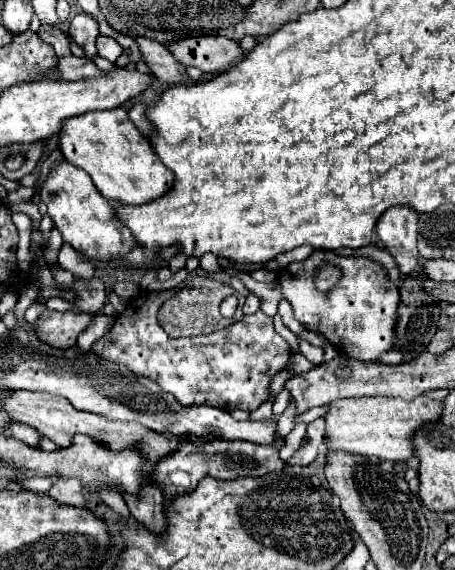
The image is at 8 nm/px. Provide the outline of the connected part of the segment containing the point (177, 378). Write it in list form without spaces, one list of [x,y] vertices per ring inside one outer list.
[[[145,293],[131,299],[115,325],[91,351],[101,359],[125,365],[135,375],[151,377],[163,391],[173,393],[183,407],[207,403],[225,411],[255,411],[261,403],[269,401],[269,383],[275,373],[287,367],[291,357],[289,343],[273,329],[273,317],[257,311],[217,333],[173,339],[157,323],[155,315],[161,303],[161,293]]]

